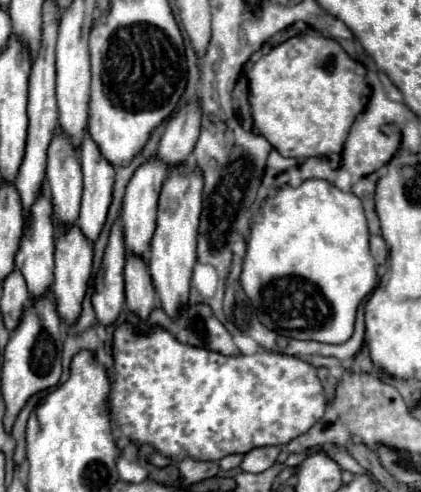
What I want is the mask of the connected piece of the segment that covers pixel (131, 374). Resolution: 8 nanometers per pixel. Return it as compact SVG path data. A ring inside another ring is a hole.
M128 323L120 325L114 333L114 371L112 371L112 391L110 391L110 413L116 417L118 427L122 433L134 441L134 443L150 443L154 445L162 455L174 457L176 461L182 461L184 457L194 457L194 459L204 459L204 461L220 461L226 455L232 453L248 453L256 447L266 447L266 445L286 445L294 437L306 433L320 417L322 417L322 401L326 407L326 395L322 399L322 383L316 375L316 367L300 361L298 357L282 355L282 353L270 353L270 351L258 351L256 355L236 355L236 357L224 357L214 351L206 351L202 347L190 347L178 343L168 331L164 329L154 329L148 335L136 335Z

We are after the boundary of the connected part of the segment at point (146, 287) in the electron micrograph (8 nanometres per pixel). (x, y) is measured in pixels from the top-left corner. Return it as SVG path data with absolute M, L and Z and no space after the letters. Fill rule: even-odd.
M128 255L126 267L124 267L124 279L126 279L128 311L138 315L142 321L146 321L150 311L154 309L154 299L156 299L156 291L150 279L146 261L136 259L136 255Z

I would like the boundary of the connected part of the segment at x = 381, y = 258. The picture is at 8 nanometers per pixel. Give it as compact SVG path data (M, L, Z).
M372 235L372 237L370 237L370 251L372 251L374 259L376 259L380 265L386 263L386 259L388 259L388 247L386 247L386 243L384 243L384 239L382 239L380 235Z

